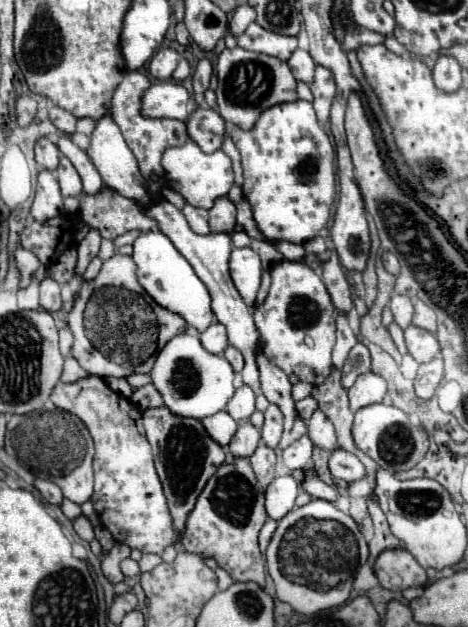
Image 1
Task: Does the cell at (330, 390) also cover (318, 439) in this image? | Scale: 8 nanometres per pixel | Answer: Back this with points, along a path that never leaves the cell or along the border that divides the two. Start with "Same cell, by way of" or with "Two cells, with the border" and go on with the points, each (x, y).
Two cells, with the border (317, 409), (322, 410), (322, 412), (324, 412), (324, 414), (326, 414), (326, 416), (332, 421), (337, 436), (338, 446)

